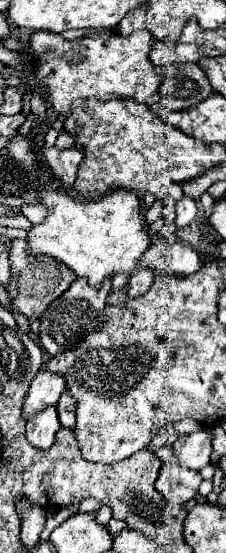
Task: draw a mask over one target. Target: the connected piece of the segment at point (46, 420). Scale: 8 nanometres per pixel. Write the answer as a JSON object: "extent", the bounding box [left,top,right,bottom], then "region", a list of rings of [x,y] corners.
{"extent":[26,405,60,449],"region":[[[50,405],[42,411],[38,411],[28,423],[26,423],[26,439],[38,447],[38,449],[48,449],[54,443],[54,435],[60,429],[58,413],[56,407]]]}

